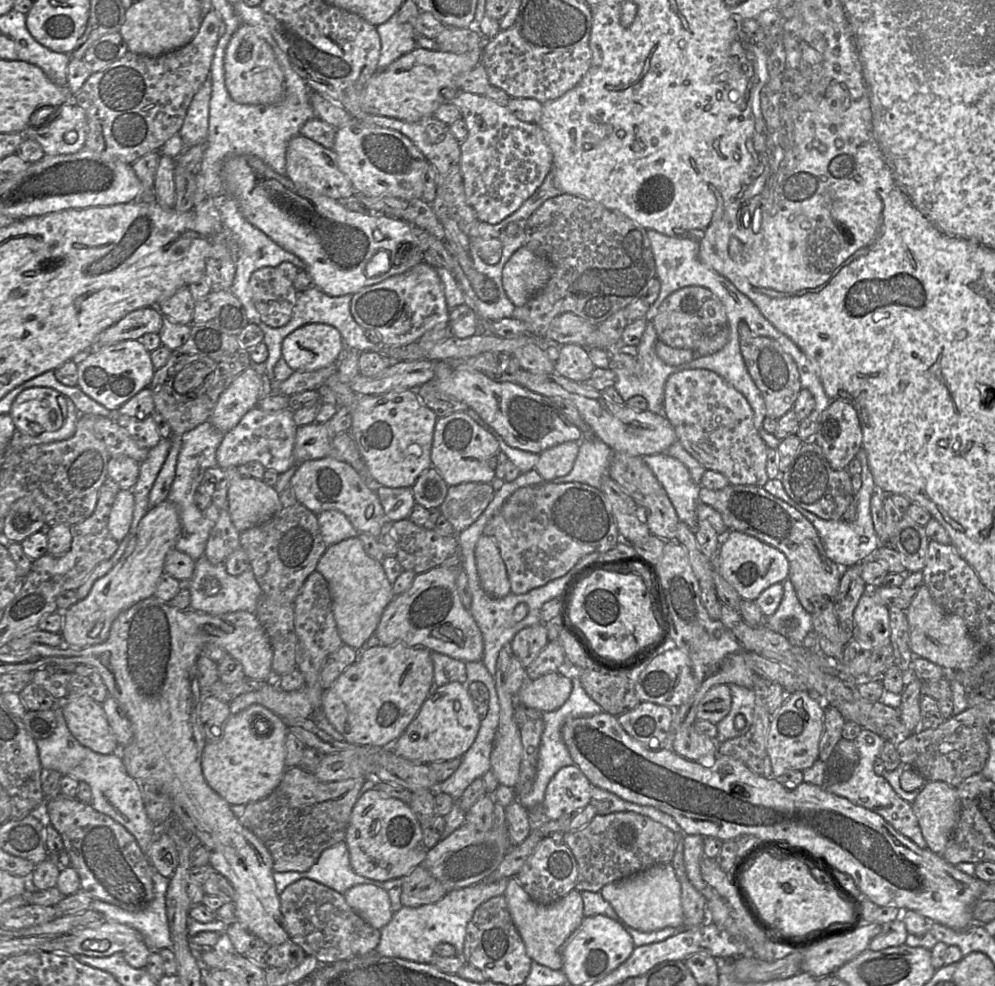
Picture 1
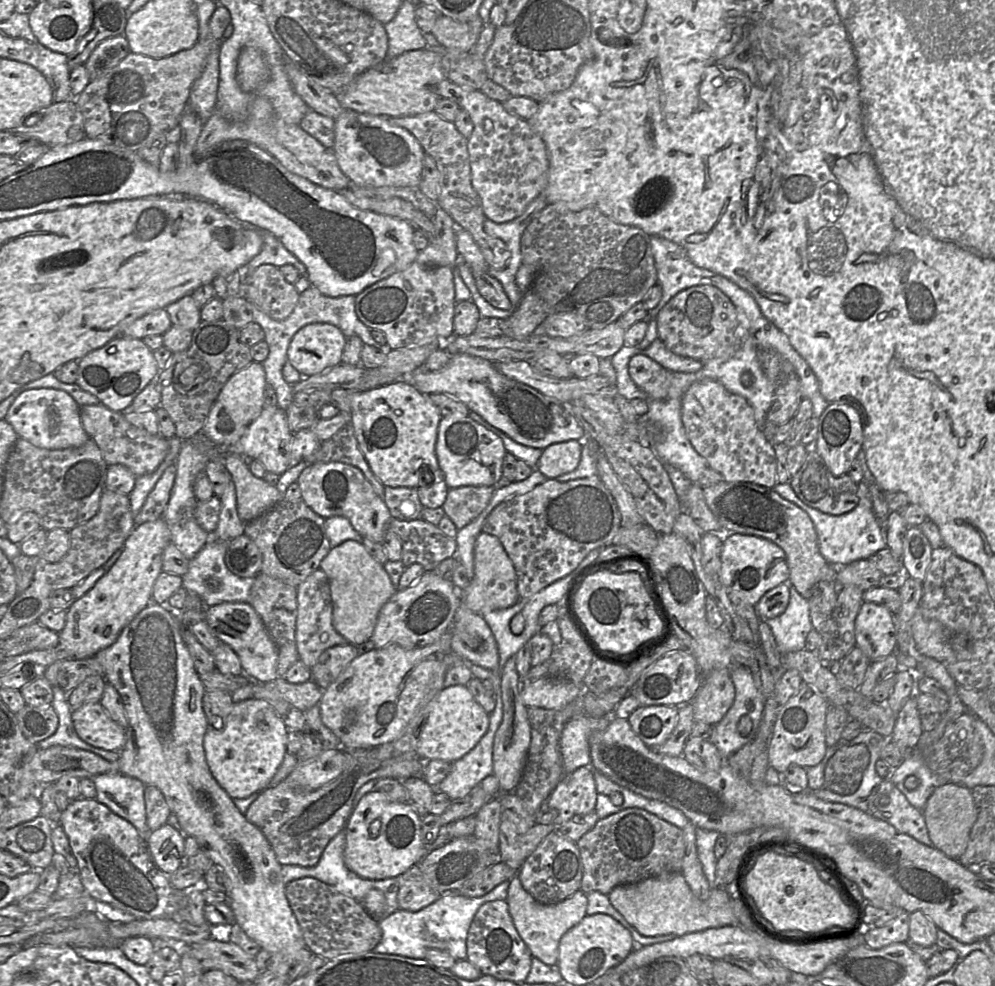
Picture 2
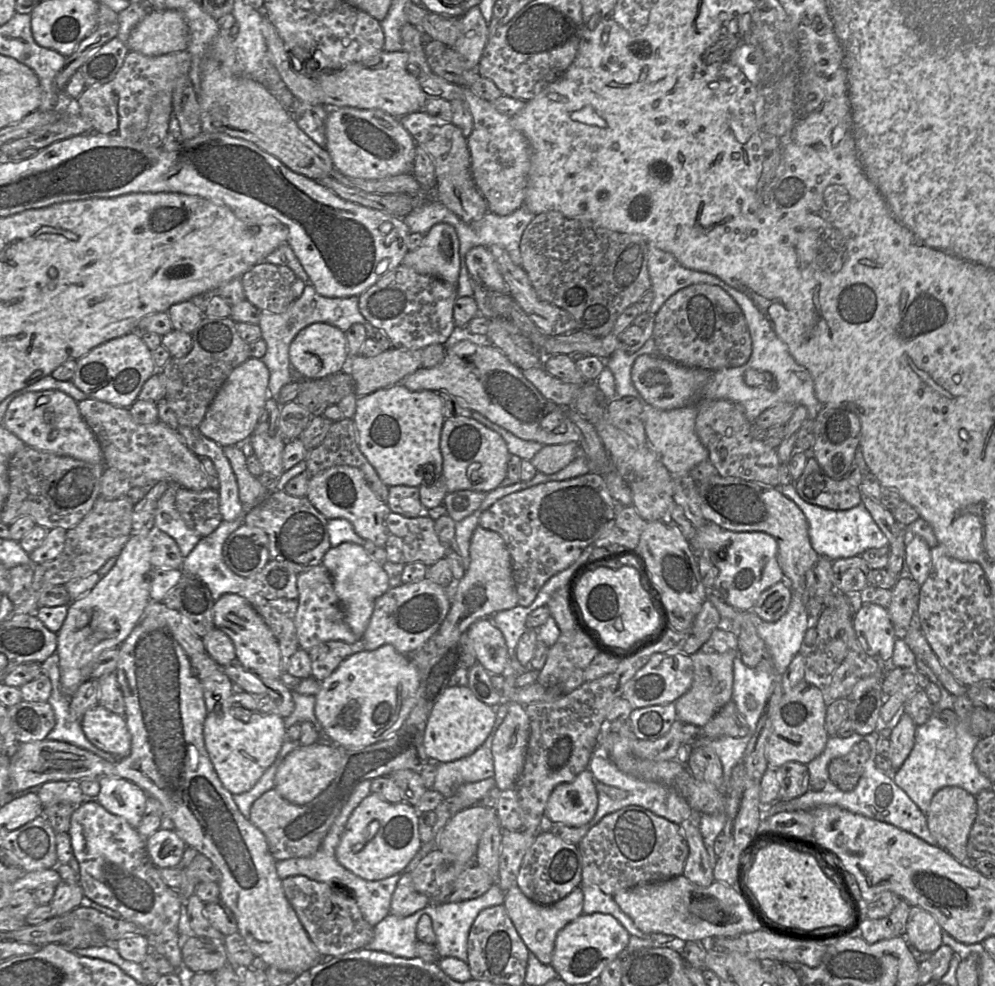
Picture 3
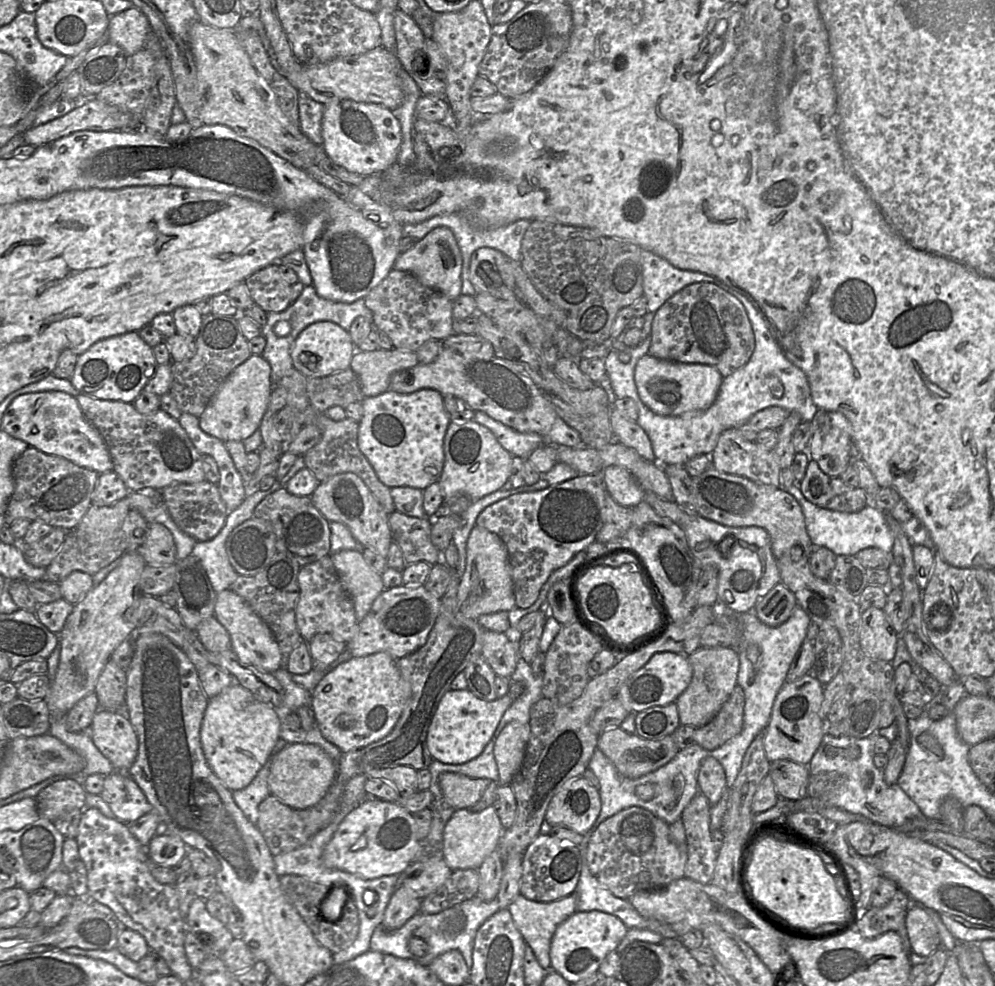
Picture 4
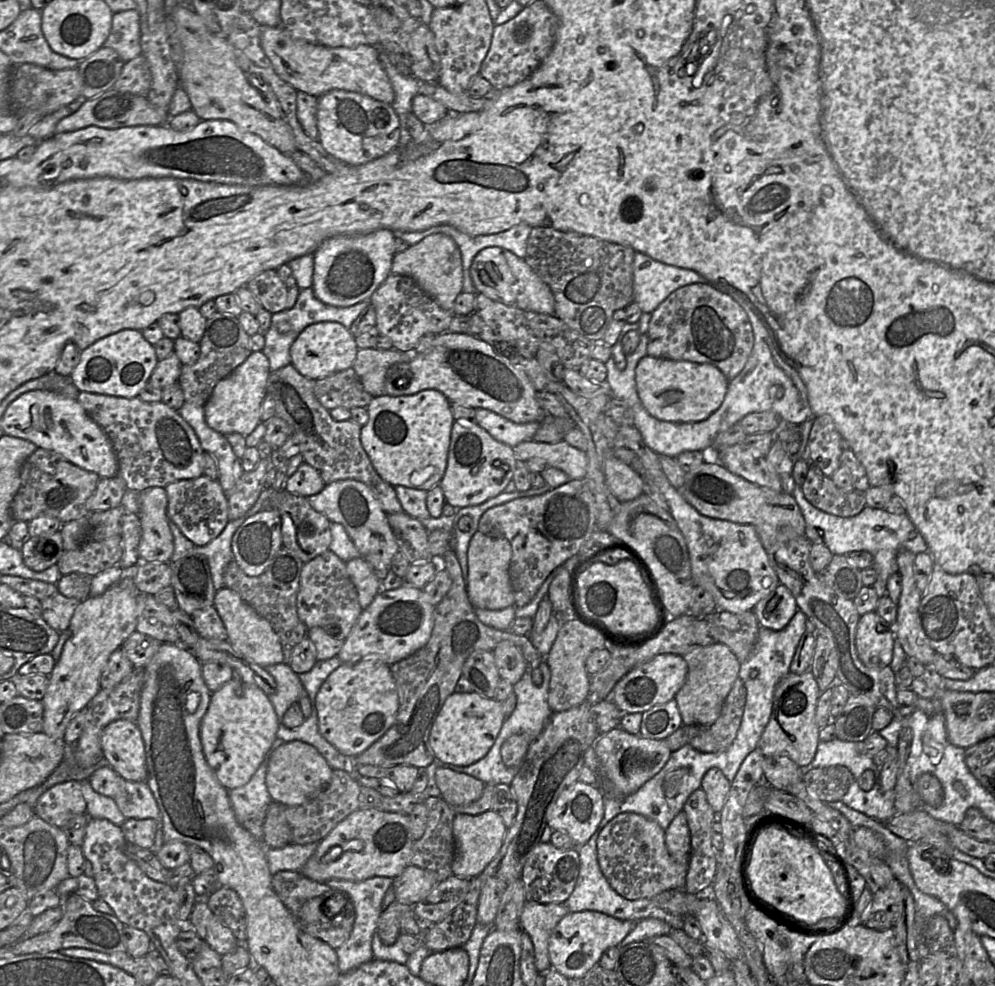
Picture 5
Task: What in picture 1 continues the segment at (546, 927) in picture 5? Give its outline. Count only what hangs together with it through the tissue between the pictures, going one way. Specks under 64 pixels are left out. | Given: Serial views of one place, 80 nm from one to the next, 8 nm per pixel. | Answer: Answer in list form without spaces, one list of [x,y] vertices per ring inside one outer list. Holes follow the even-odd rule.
[[[509,878],[504,893],[509,913],[533,962],[553,970],[562,970],[562,948],[572,933],[584,919],[581,893],[573,889],[565,897],[549,906],[536,903],[518,883],[517,878]]]

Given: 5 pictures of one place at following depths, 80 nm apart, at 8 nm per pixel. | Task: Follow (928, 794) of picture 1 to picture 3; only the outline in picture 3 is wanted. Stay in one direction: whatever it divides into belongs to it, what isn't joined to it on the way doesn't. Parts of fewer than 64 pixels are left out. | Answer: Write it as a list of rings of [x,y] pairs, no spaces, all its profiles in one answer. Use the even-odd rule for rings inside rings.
[[[948,786],[938,790],[933,796],[926,813],[928,828],[937,845],[946,850],[959,862],[972,865],[967,853],[967,843],[972,826],[977,817],[975,796],[960,787]]]

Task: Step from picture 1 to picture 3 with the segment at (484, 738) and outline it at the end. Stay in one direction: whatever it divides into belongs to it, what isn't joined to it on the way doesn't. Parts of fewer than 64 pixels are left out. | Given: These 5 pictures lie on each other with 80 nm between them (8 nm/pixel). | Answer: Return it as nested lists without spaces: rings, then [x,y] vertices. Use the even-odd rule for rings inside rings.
[[[501,702],[496,707],[496,719],[485,742],[472,754],[448,763],[437,763],[437,774],[432,789],[450,798],[462,784],[473,783],[494,777],[492,742],[497,729],[504,721],[509,703]]]

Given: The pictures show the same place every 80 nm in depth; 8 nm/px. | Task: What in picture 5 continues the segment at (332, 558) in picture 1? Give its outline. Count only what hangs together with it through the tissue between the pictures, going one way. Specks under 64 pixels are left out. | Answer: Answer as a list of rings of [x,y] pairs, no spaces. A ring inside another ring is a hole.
[[[363,557],[346,562],[346,569],[357,590],[361,608],[367,608],[381,591],[382,581],[370,570]]]

